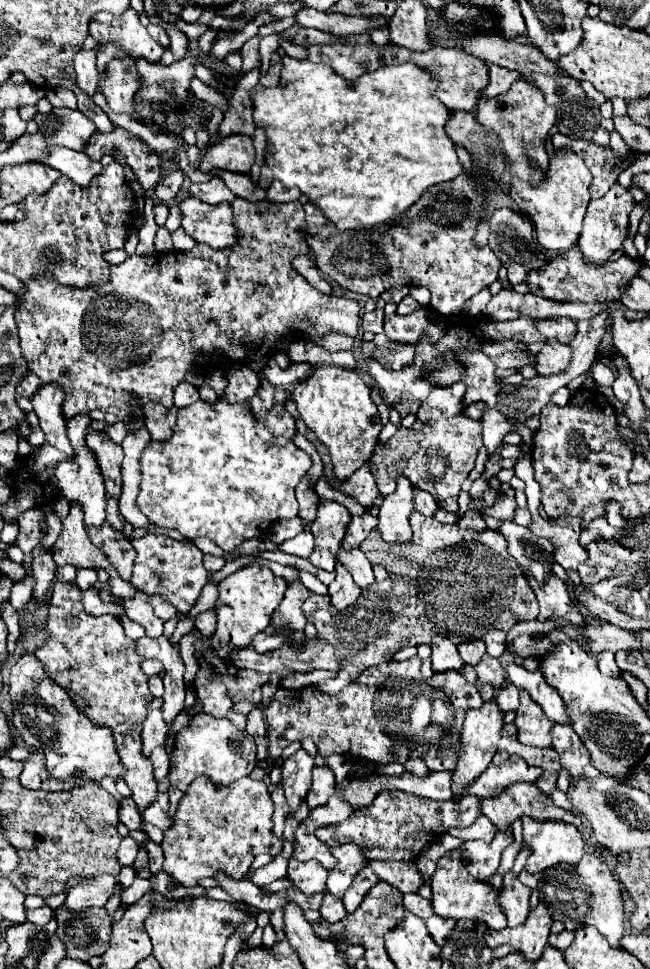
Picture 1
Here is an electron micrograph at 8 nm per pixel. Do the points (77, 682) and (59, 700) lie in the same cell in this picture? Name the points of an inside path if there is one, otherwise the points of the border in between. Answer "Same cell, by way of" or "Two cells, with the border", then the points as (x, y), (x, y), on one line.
Two cells, with the border (48, 673), (50, 678), (53, 678), (68, 691), (68, 694), (75, 702), (76, 708), (84, 715)

